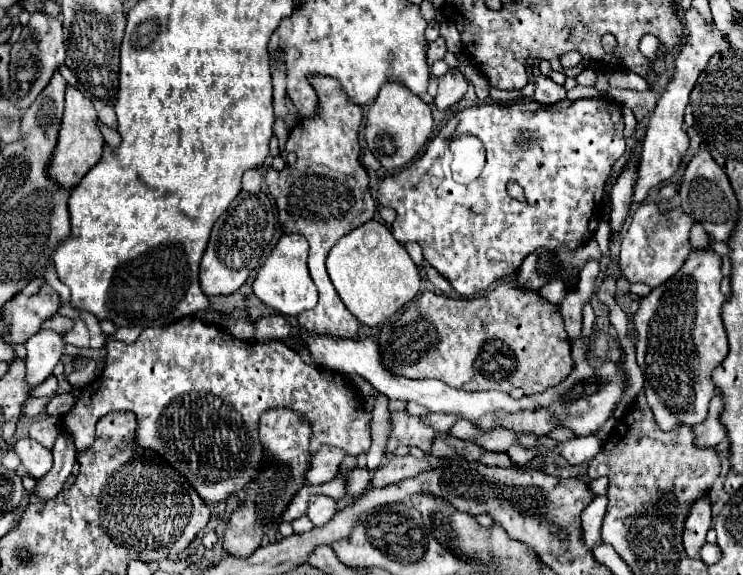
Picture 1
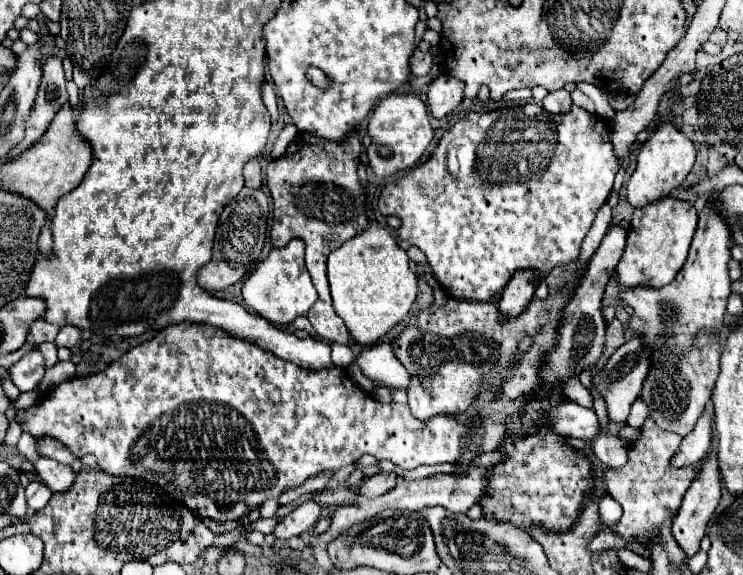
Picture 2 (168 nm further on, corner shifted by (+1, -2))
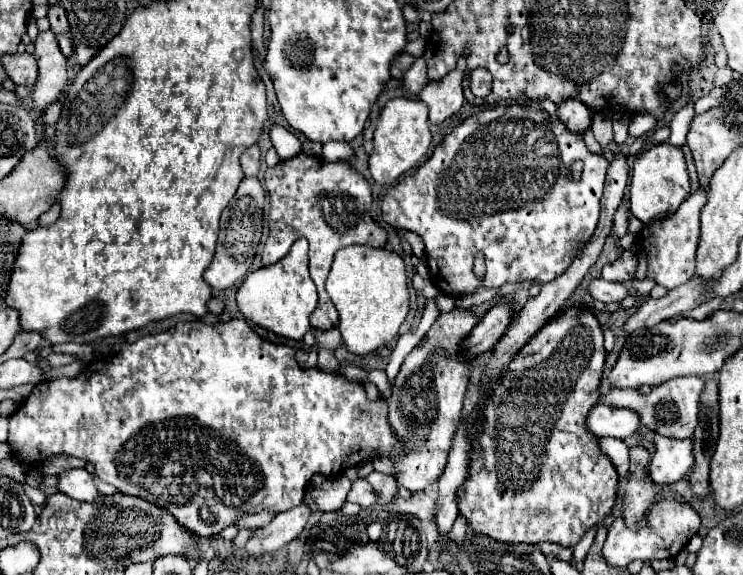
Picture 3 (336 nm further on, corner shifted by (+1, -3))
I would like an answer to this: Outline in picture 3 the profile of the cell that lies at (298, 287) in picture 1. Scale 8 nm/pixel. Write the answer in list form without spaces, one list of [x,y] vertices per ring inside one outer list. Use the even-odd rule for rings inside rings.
[[[297,239],[283,259],[249,273],[237,291],[237,307],[247,321],[275,335],[301,341],[311,329],[309,313],[317,307],[317,291],[307,269],[307,241]]]

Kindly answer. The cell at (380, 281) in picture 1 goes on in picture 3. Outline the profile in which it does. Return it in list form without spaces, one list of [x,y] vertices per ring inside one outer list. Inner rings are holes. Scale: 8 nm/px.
[[[349,245],[335,253],[325,289],[339,311],[339,331],[345,347],[355,355],[367,355],[395,339],[409,313],[407,269],[403,259],[389,249]]]

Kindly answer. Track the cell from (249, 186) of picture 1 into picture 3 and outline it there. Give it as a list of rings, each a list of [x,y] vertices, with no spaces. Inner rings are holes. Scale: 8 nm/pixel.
[[[257,145],[249,147],[249,149],[241,155],[241,167],[243,167],[245,177],[257,177],[259,167],[261,167],[261,161],[259,161],[259,147],[257,147]]]

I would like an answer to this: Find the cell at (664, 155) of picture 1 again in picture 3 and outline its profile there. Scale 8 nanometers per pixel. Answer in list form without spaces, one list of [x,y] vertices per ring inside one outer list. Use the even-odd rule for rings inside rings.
[[[659,143],[637,157],[629,181],[629,205],[631,205],[629,209],[637,219],[641,219],[643,223],[651,223],[661,217],[673,215],[687,195],[689,195],[689,173],[681,147],[675,147],[671,143]]]

